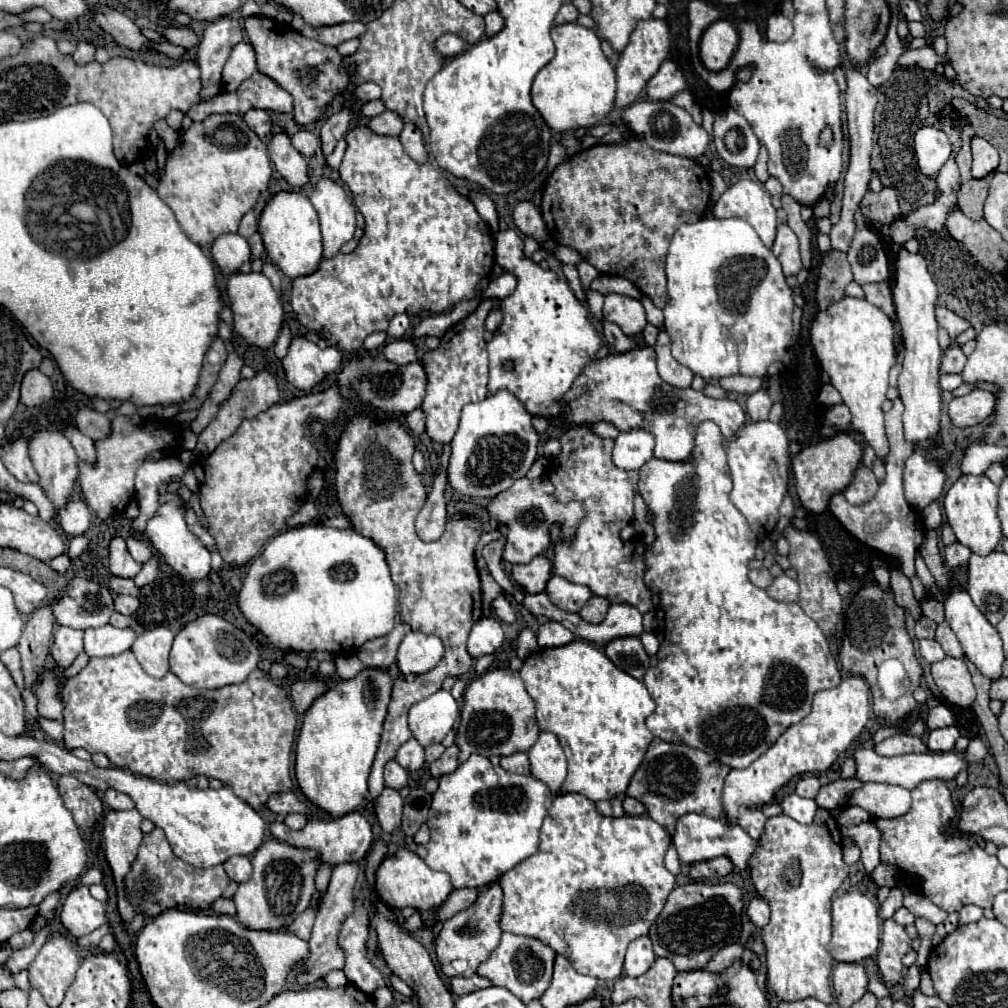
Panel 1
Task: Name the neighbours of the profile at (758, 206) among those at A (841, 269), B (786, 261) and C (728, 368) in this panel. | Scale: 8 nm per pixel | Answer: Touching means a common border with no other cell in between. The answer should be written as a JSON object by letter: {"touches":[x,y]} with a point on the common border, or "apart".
{"A":"apart","B":{"touches":[775,236]},"C":{"touches":[748,223]}}

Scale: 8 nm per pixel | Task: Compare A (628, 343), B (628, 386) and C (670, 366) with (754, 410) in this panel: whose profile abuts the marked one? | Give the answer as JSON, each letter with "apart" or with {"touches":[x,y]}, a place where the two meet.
{"A":"apart","B":{"touches":[746,412]},"C":"apart"}

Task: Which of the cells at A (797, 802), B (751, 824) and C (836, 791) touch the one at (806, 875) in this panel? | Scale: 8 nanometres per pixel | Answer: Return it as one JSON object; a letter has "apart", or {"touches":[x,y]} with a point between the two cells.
{"A":{"touches":[799,821]},"B":{"touches":[764,829]},"C":{"touches":[828,811]}}

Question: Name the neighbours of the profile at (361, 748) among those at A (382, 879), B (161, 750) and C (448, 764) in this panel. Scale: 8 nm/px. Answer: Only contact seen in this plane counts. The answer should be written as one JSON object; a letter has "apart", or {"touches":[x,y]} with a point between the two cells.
{"A":"apart","B":{"touches":[306,711]},"C":"apart"}

